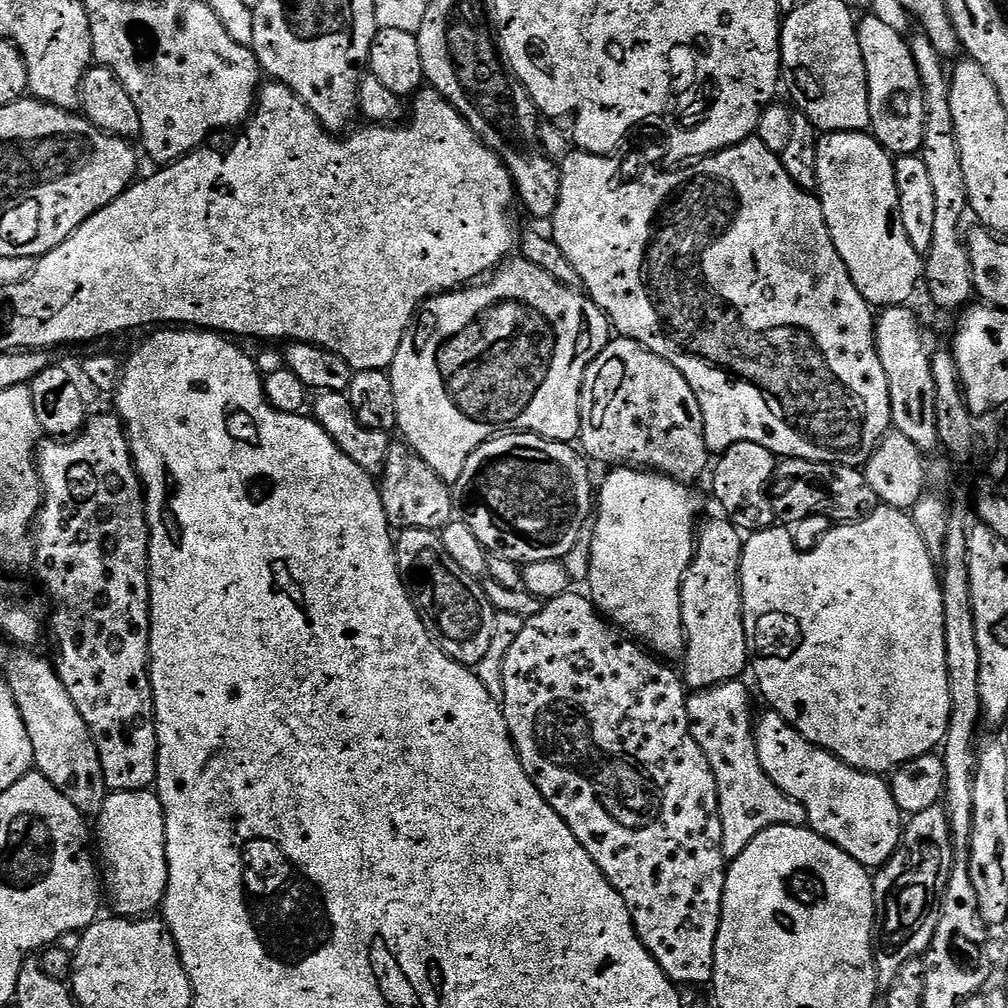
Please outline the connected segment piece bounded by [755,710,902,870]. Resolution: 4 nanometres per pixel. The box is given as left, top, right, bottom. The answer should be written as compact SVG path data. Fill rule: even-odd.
M771 710L755 721L762 770L806 810L807 827L825 836L862 867L879 870L896 854L902 835L902 813L883 775L852 768L817 744L811 744Z

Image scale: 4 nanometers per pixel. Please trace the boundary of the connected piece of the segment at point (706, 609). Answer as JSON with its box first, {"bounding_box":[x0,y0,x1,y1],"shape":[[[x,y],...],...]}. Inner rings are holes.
{"bounding_box":[680,519,750,690],"shape":[[[719,519],[699,529],[696,554],[680,588],[686,637],[682,676],[692,690],[713,688],[727,680],[741,679],[750,664],[744,629],[744,591],[740,588],[740,559],[744,557],[745,537],[731,520]]]}

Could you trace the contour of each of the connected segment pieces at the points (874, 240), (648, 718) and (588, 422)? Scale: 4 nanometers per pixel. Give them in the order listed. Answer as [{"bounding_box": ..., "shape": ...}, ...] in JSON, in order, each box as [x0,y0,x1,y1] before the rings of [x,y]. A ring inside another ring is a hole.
[{"bounding_box":[816,131,922,310],"shape":[[[867,131],[830,132],[818,140],[816,182],[830,238],[834,238],[834,246],[842,262],[846,262],[846,270],[862,298],[880,310],[907,305],[916,287],[922,284],[922,254],[910,246],[910,238],[906,238],[906,229],[902,227],[900,191],[896,185],[893,157]]]},{"bounding_box":[502,590,726,986],"shape":[[[569,590],[558,598],[547,601],[544,608],[538,610],[538,614],[525,619],[522,632],[505,656],[502,670],[504,683],[502,707],[508,733],[512,735],[512,741],[526,774],[532,779],[534,786],[538,786],[549,806],[564,819],[566,826],[570,826],[574,838],[582,842],[586,854],[594,858],[594,862],[614,886],[614,890],[618,890],[618,894],[630,910],[636,932],[646,950],[677,985],[704,986],[712,979],[724,897],[726,861],[722,854],[722,818],[718,806],[718,786],[712,767],[702,746],[698,746],[698,742],[694,742],[694,734],[690,734],[690,722],[686,714],[688,705],[686,684],[681,673],[677,669],[675,672],[672,668],[675,667],[669,666],[663,659],[657,658],[651,651],[641,647],[635,639],[629,638],[623,631],[613,627],[587,595],[579,596],[575,590]]]},{"bounding_box":[578,338,710,482],"shape":[[[627,338],[609,339],[608,344],[602,350],[602,354],[598,354],[598,358],[594,358],[594,362],[586,370],[584,385],[580,391],[580,434],[578,444],[581,444],[579,447],[589,461],[595,462],[597,460],[600,464],[608,464],[607,466],[635,466],[641,470],[651,470],[665,476],[671,476],[673,480],[681,482],[693,482],[692,480],[698,479],[704,471],[705,475],[710,468],[710,460],[708,464],[710,453],[704,437],[702,406],[698,406],[698,398],[694,398],[694,390],[690,390],[690,382],[686,382],[684,375],[673,364],[666,362],[666,358],[658,358],[658,354],[654,354],[649,348],[645,348],[643,344]]]}]

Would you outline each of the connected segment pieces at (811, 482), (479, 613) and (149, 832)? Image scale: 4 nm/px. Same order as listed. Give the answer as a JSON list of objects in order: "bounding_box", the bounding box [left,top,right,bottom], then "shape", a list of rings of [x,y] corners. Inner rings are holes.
[{"bounding_box":[772,459,878,522],"shape":[[[785,459],[774,480],[772,511],[784,520],[808,520],[811,516],[829,516],[832,522],[863,520],[876,511],[878,501],[870,482],[859,468],[845,464],[815,464],[809,460]]]},{"bounding_box":[394,528,497,666],"shape":[[[405,528],[395,537],[394,543],[396,565],[404,579],[404,589],[436,645],[459,664],[477,666],[486,657],[493,641],[497,615],[496,607],[486,598],[483,583],[466,574],[466,570],[450,558],[440,532]]]},{"bounding_box":[94,790,168,918],"shape":[[[152,790],[139,792],[109,791],[108,797],[94,820],[94,836],[102,857],[102,884],[106,896],[116,903],[115,915],[120,918],[144,918],[161,907],[168,889],[168,859],[166,858],[166,826],[164,807],[159,796]]]}]

